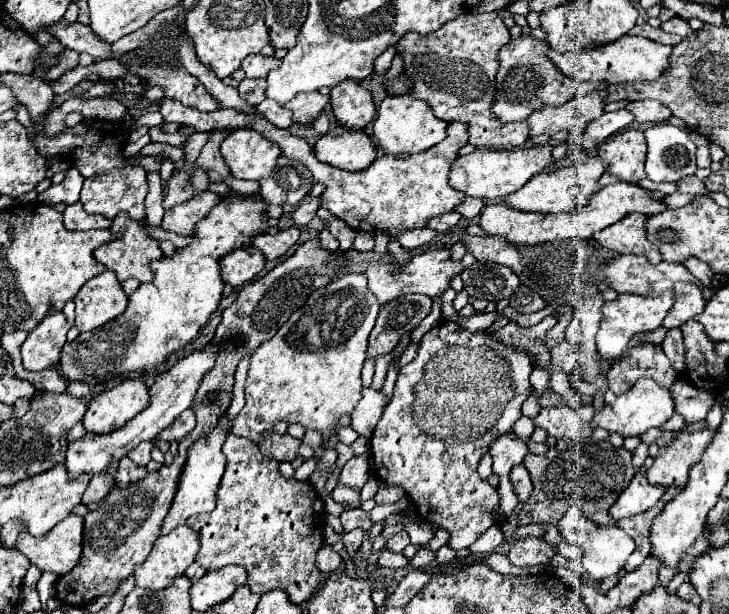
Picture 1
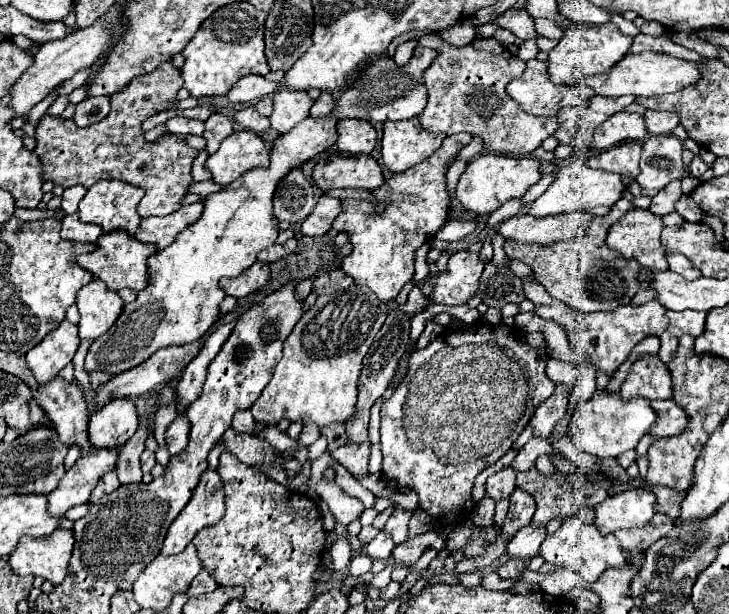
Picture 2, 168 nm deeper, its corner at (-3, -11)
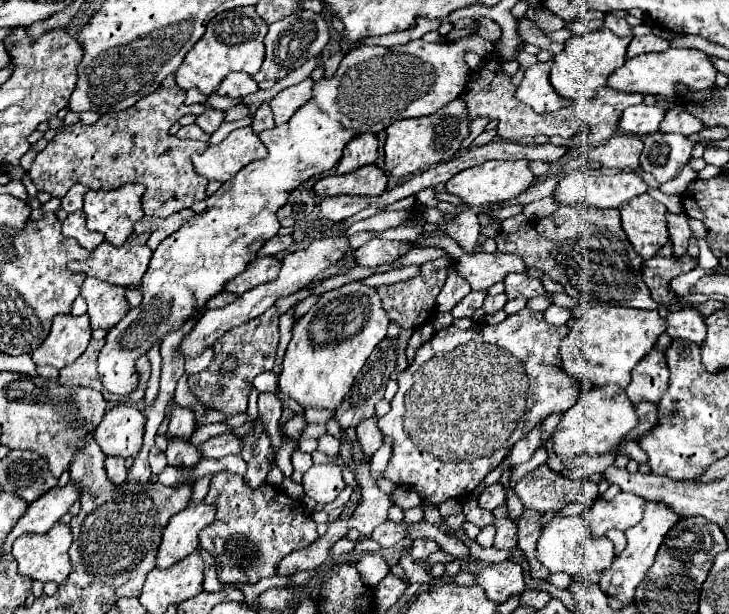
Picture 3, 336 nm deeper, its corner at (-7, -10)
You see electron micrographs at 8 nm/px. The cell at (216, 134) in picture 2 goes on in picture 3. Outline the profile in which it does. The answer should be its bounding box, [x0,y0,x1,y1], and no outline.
[196,108,224,134]

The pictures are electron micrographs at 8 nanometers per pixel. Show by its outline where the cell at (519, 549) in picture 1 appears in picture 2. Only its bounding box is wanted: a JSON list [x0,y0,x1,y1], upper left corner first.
[498,559,526,579]

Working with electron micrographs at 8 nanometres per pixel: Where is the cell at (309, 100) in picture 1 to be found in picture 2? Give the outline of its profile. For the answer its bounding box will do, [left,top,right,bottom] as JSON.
[270,89,314,135]

